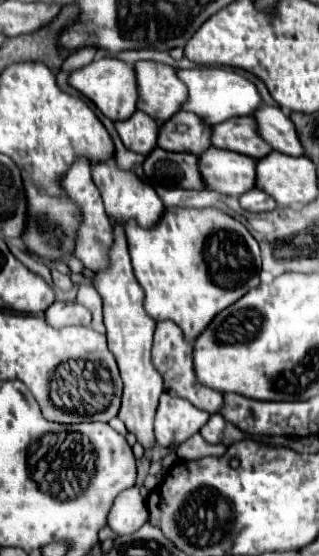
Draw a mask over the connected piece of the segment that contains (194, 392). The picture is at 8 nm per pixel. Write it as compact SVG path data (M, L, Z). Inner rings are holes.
M165 320L165 322L157 322L157 330L155 330L155 340L153 340L153 354L151 354L151 362L155 366L155 370L161 374L163 384L165 384L165 392L169 392L171 396L179 396L189 400L191 404L195 404L197 408L215 414L221 406L223 406L223 394L217 390L211 390L207 386L203 386L197 376L195 376L195 368L193 368L193 346L189 342L185 342L181 328L175 326L175 322Z

